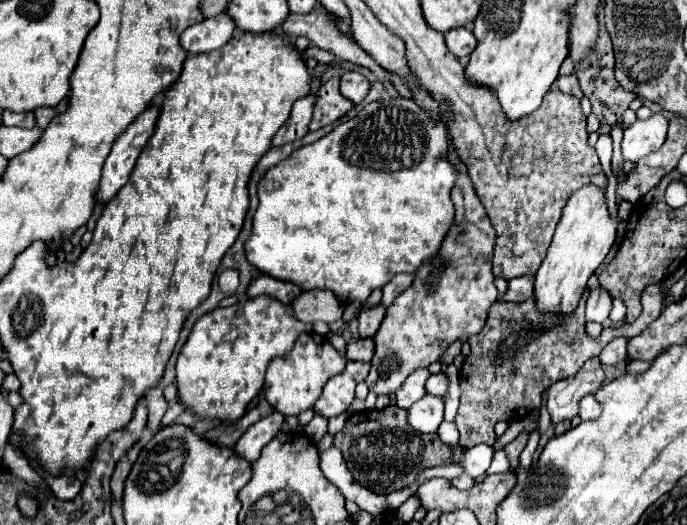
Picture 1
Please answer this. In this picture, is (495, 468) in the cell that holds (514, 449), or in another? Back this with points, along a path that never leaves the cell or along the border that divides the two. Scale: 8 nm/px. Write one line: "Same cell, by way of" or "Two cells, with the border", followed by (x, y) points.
Two cells, with the border (503, 449), (509, 459), (510, 471)

